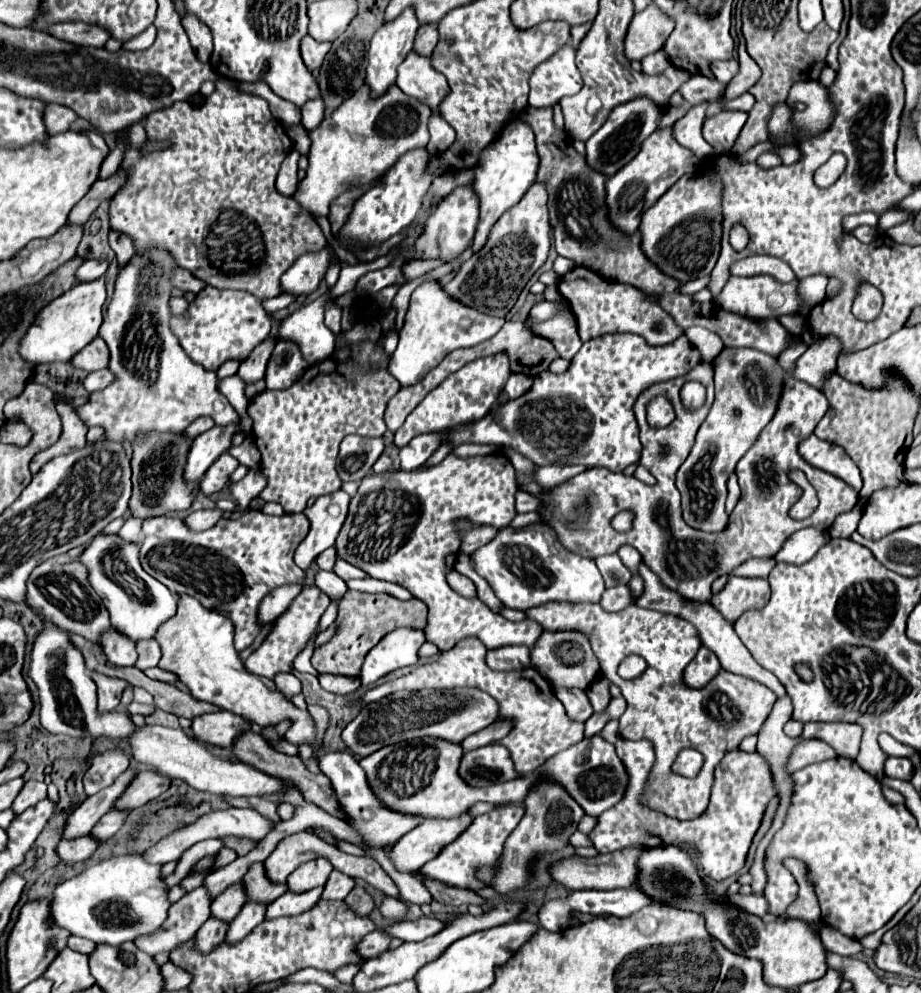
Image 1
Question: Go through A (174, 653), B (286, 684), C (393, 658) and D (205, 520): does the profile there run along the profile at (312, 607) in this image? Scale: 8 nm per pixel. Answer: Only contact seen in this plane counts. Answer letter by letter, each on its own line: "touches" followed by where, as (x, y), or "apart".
A: touches (254, 673)
B: touches (282, 672)
C: apart
D: apart

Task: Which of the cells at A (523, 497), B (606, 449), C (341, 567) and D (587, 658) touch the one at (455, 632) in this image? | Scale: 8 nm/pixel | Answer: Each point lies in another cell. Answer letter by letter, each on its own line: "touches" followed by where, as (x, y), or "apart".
A: touches (515, 501)
B: touches (412, 469)
C: touches (353, 565)
D: touches (537, 640)

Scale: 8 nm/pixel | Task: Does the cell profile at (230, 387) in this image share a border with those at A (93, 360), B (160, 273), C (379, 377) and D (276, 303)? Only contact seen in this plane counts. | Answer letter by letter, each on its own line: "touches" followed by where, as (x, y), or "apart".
A: apart
B: touches (234, 407)
C: touches (249, 417)
D: apart

